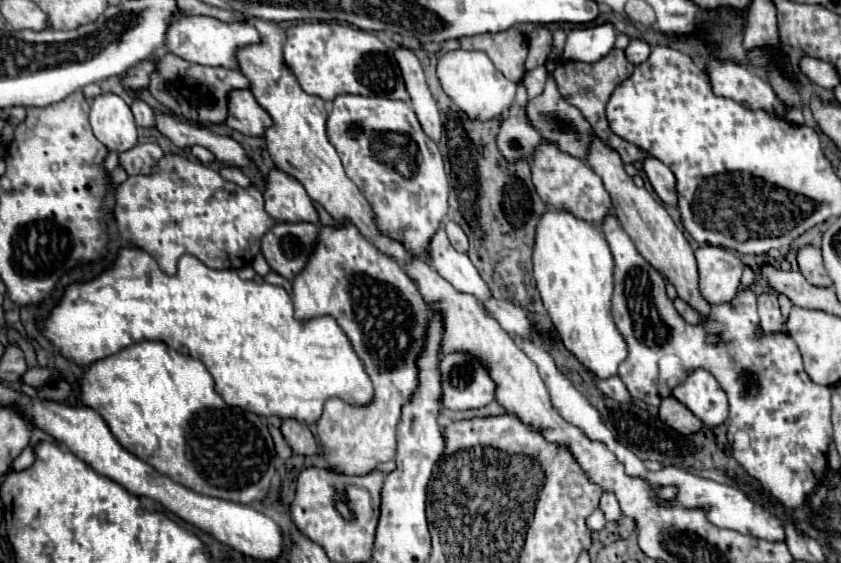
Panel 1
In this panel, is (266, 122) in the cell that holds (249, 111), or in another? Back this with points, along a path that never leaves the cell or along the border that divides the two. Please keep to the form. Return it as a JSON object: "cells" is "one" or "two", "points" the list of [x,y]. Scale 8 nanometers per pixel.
{"cells":"one","points":[[265,118]]}

